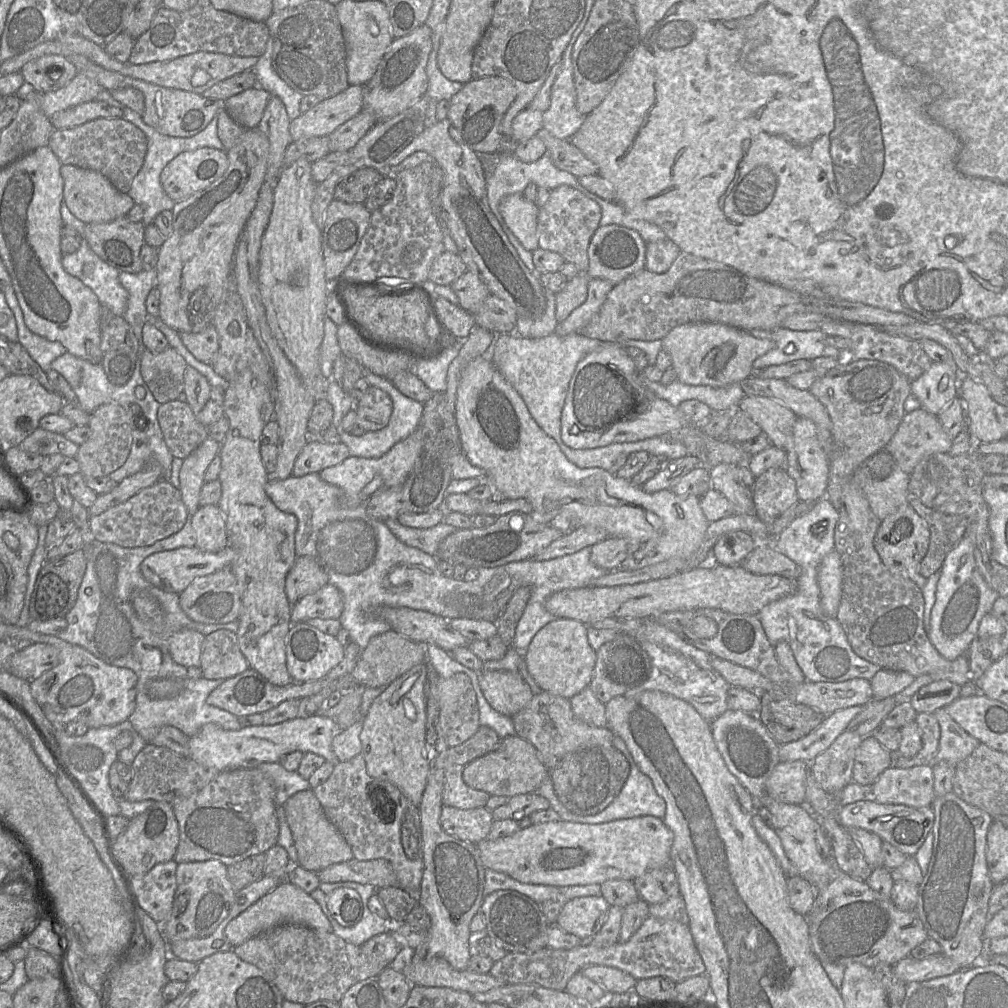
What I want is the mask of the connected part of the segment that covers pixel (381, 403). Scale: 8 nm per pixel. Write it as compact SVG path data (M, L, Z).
M370 386L354 403L358 426L366 432L378 431L387 426L393 412L393 403L387 393Z

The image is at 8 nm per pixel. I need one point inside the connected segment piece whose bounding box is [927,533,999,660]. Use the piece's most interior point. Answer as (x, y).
(963, 597)

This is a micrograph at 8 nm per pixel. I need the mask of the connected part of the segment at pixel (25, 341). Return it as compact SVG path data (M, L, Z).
M3 284L2 291L16 320L19 343L47 373L51 369L51 363L67 352L66 348L58 341L50 341L29 330L24 322L23 312L12 284Z

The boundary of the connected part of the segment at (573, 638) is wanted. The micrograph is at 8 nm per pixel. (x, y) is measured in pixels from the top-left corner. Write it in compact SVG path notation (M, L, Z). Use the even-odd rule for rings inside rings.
M555 618L538 631L524 652L527 670L541 690L569 701L589 687L596 660L588 641L588 625L565 618Z

